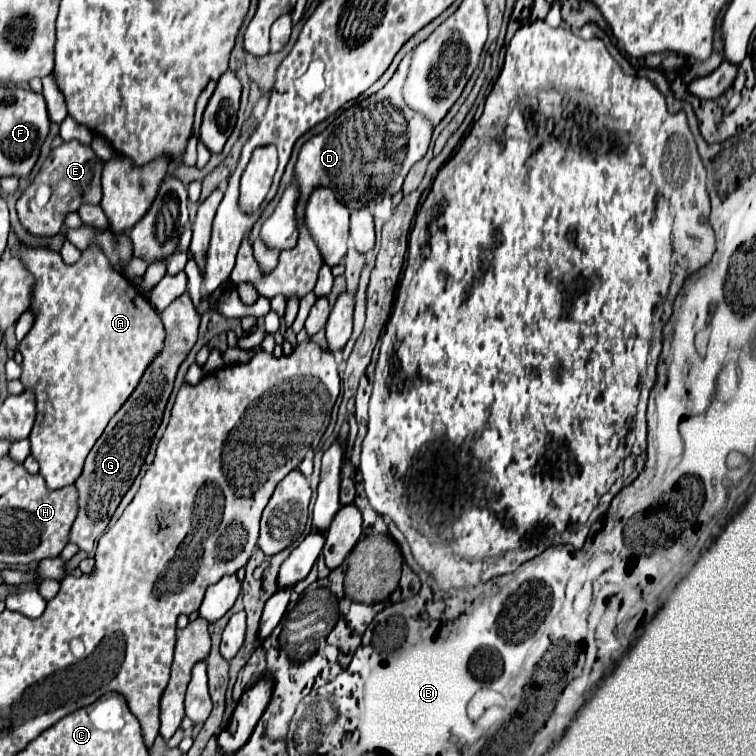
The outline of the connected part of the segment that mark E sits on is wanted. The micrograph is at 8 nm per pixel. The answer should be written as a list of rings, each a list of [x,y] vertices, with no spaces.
[[[78,140],[60,144],[50,152],[48,160],[44,162],[34,182],[20,196],[16,204],[20,222],[28,228],[28,232],[36,236],[54,236],[60,230],[68,212],[76,212],[82,202],[88,202],[88,204],[100,202],[102,168],[104,168],[104,162],[98,160],[98,156],[94,156],[92,146],[82,144]]]

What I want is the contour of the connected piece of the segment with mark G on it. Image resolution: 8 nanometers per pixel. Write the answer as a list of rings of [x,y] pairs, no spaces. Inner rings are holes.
[[[188,292],[178,296],[166,310],[162,310],[160,318],[166,328],[166,340],[164,340],[162,352],[152,360],[150,368],[146,368],[138,388],[130,394],[128,402],[108,422],[104,434],[98,438],[98,442],[94,444],[94,448],[90,450],[90,454],[86,458],[80,478],[74,482],[74,486],[78,488],[78,516],[70,530],[70,542],[76,544],[84,552],[90,552],[94,548],[98,536],[108,526],[110,516],[114,514],[120,500],[134,484],[134,480],[146,460],[146,454],[150,450],[158,424],[162,422],[162,414],[164,414],[166,402],[170,398],[178,366],[184,362],[184,358],[192,350],[192,346],[196,344],[200,316],[198,316]]]

